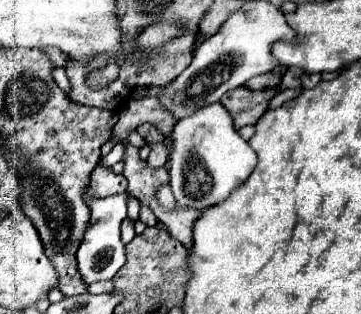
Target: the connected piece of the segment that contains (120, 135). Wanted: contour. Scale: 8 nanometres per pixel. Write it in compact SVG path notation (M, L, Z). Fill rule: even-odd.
M146 96L140 100L130 100L124 110L120 110L118 122L114 126L116 140L126 140L128 132L136 130L136 126L150 122L154 124L162 134L170 134L174 128L172 116L168 110L164 110L156 96Z

